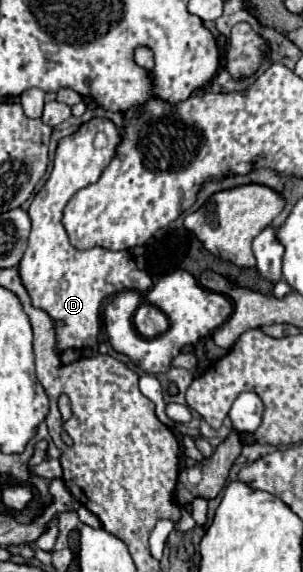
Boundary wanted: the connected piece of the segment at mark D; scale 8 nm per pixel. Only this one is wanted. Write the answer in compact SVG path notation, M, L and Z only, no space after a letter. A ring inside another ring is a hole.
M91 119L83 123L81 129L75 131L71 137L59 141L53 173L29 207L31 235L27 251L19 263L19 277L29 293L31 305L43 309L53 319L57 351L95 347L101 329L100 318L97 318L101 301L107 295L127 289L145 293L153 285L151 277L145 271L137 269L129 251L109 251L101 247L79 251L69 243L67 231L61 223L63 209L69 199L79 189L95 183L101 177L103 169L113 159L117 143L119 129L111 121ZM99 133L107 137L107 143L103 147L95 147L95 137Z

